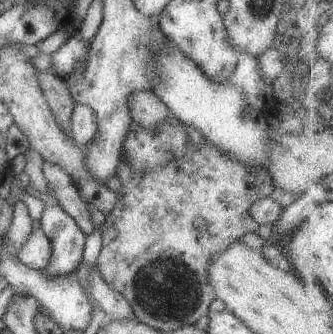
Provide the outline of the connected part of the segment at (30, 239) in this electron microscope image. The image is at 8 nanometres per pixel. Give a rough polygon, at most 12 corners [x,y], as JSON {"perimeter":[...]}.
{"perimeter":[[40,228],[30,230],[16,258],[32,270],[50,260],[50,242]]}

